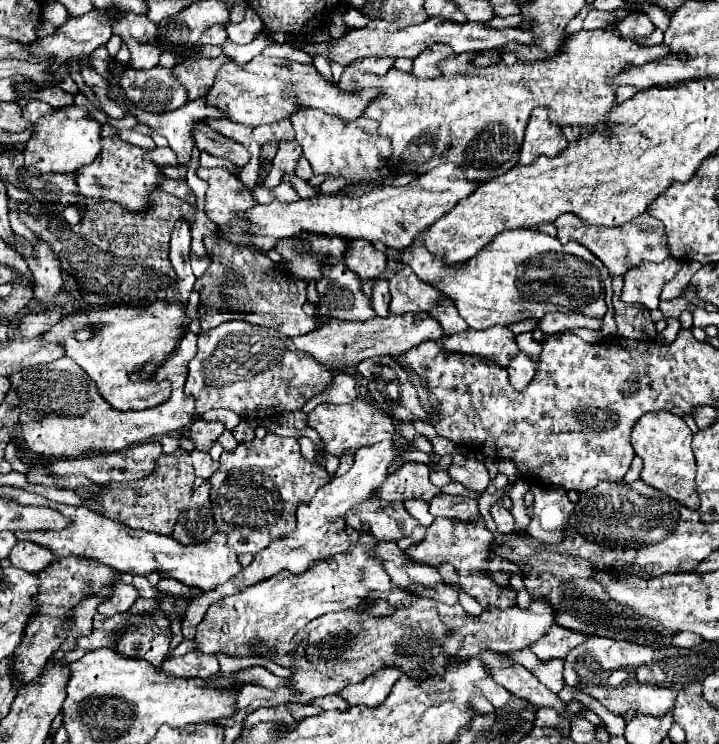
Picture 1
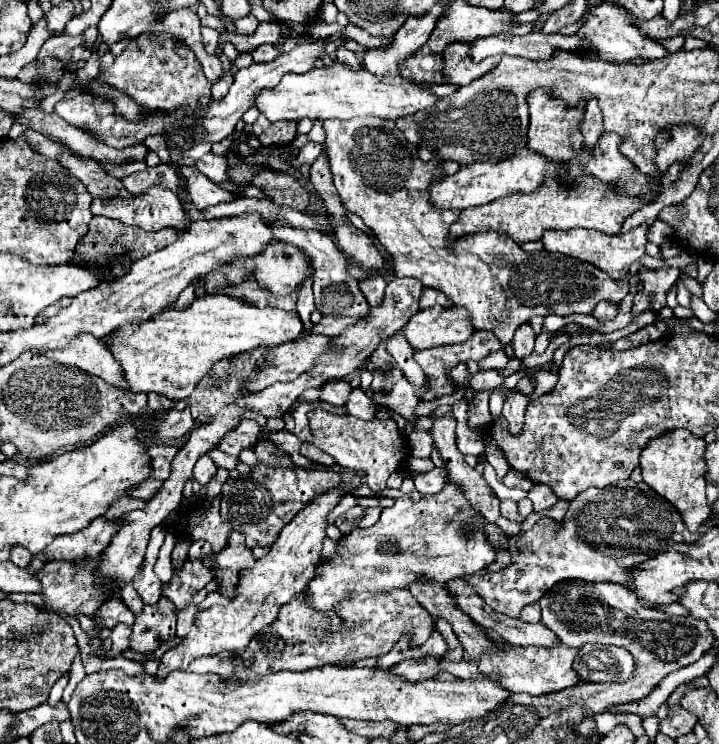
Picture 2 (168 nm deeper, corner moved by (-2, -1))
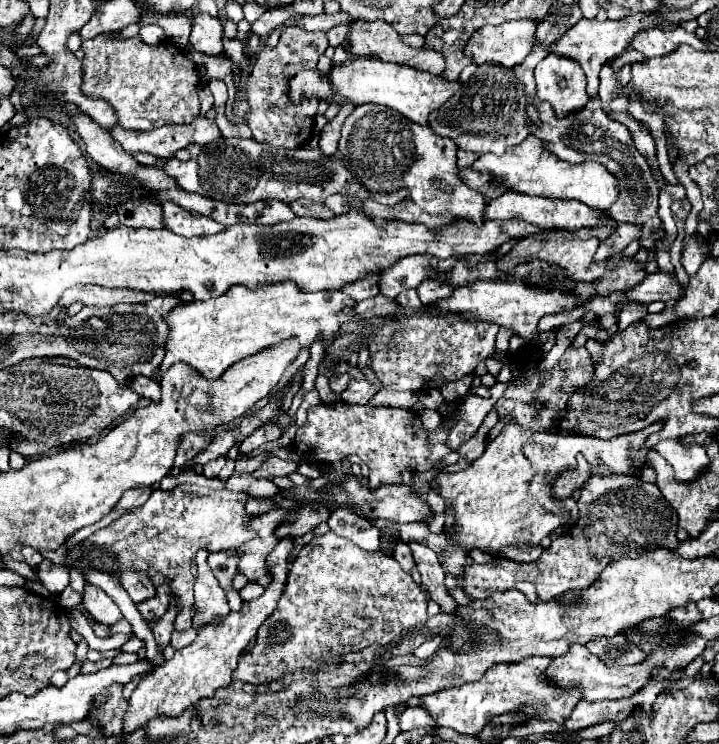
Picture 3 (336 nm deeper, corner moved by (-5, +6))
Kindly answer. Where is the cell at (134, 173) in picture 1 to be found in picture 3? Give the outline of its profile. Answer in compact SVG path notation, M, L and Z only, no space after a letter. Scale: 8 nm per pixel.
M163 202L163 220L169 230L173 230L179 236L211 236L225 230L223 224L211 220L209 216L201 216L189 210L183 210L181 206L173 202Z

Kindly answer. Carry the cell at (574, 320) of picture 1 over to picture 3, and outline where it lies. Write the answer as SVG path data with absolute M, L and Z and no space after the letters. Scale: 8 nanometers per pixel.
M657 270L655 274L649 274L645 278L645 284L641 284L637 292L629 292L629 298L643 304L651 304L655 300L663 300L663 302L679 300L683 298L683 286L669 272Z

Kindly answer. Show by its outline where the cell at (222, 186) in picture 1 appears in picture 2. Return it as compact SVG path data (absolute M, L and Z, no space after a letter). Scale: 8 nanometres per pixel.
M182 167L182 175L188 177L190 197L192 203L198 207L198 211L204 211L206 207L214 207L216 203L230 201L230 193L222 189L218 183L210 181L206 175L202 175L196 167Z

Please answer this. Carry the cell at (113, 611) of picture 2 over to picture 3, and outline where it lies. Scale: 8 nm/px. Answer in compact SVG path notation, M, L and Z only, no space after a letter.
M87 584L85 592L83 592L83 606L85 610L101 624L115 624L123 618L121 610L117 608L117 604L97 586Z

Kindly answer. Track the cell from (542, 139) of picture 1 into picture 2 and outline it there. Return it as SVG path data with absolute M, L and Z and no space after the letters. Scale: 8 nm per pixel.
M536 89L528 95L530 105L530 127L528 127L528 149L540 153L552 161L570 161L582 153L582 133L578 129L576 111L566 109L558 99L552 99L550 91Z

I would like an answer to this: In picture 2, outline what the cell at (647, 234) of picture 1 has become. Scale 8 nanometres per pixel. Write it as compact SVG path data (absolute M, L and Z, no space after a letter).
M642 223L626 233L618 233L618 235L606 235L602 231L594 231L594 229L570 229L570 231L546 231L546 235L542 237L544 249L546 251L560 251L564 255L570 257L578 257L582 261L588 261L592 265L596 265L598 269L606 271L608 277L612 279L622 279L626 275L630 275L630 265L636 263L638 259L642 259L646 255L646 239L648 239L648 229L650 225Z

